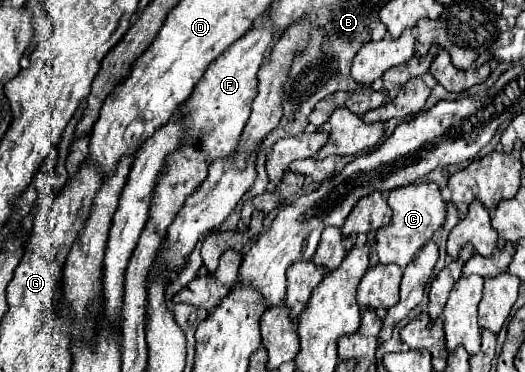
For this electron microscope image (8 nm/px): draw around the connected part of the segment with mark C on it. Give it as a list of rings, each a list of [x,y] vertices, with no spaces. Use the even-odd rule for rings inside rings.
[[[429,182],[429,184],[409,184],[403,188],[395,188],[393,192],[389,192],[387,198],[391,210],[393,210],[393,220],[389,226],[383,226],[377,230],[375,236],[375,250],[379,256],[381,264],[397,264],[401,268],[405,268],[411,260],[413,254],[425,246],[433,234],[437,232],[437,228],[445,222],[447,210],[445,210],[445,200],[441,198],[441,190],[437,184]]]

